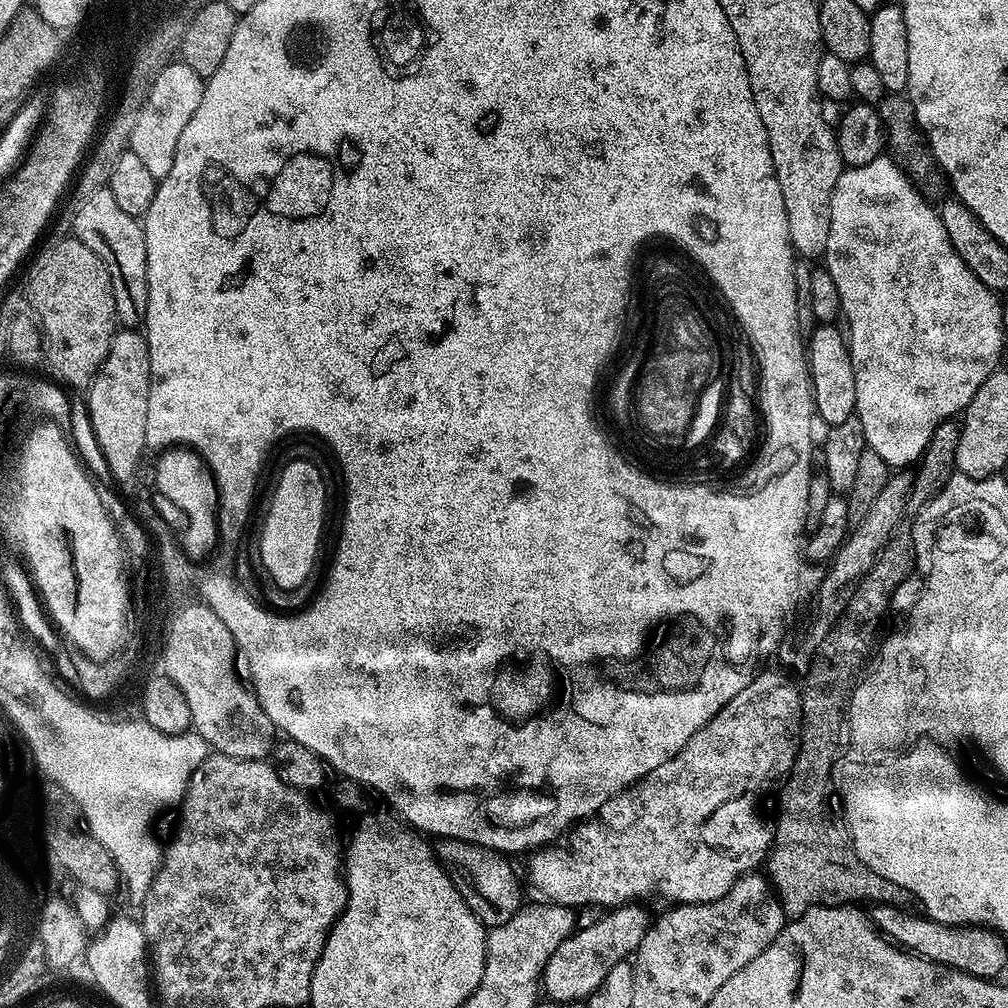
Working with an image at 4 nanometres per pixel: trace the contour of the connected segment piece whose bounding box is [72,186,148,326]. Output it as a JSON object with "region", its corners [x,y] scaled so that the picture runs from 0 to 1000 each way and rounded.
{"region":[[[95,185],[90,188],[92,190],[80,200],[71,218],[74,237],[89,244],[89,248],[101,256],[101,264],[105,264],[105,272],[109,272],[109,284],[113,284],[116,318],[123,323],[138,322],[143,316],[147,299],[143,223],[136,215],[118,206],[117,199],[107,186]]]}

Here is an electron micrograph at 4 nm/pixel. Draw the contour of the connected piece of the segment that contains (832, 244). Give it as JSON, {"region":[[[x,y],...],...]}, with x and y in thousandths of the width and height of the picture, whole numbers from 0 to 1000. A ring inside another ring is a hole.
{"region":[[[874,153],[867,161],[859,161],[859,165],[838,166],[823,196],[823,236],[815,255],[816,265],[820,266],[823,276],[827,276],[827,284],[831,284],[836,316],[841,316],[839,336],[841,347],[845,351],[849,388],[847,411],[855,419],[858,441],[865,444],[885,466],[897,466],[912,457],[929,424],[936,417],[951,414],[955,410],[966,391],[970,391],[970,383],[974,383],[974,379],[978,379],[978,375],[982,375],[982,371],[993,364],[992,352],[996,349],[996,310],[992,307],[993,295],[975,283],[947,251],[933,219],[932,209],[921,202],[924,201],[897,176],[893,166],[880,154]]]}

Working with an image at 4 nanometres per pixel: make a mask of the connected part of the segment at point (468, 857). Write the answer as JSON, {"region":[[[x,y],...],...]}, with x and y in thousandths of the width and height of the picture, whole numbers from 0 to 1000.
{"region":[[[461,833],[443,834],[445,845],[439,846],[438,853],[452,882],[466,899],[466,903],[477,913],[480,920],[487,923],[498,919],[498,915],[506,915],[518,900],[516,894],[516,877],[512,874],[512,865],[503,848],[491,845],[488,841],[480,841],[476,837],[467,837]]]}

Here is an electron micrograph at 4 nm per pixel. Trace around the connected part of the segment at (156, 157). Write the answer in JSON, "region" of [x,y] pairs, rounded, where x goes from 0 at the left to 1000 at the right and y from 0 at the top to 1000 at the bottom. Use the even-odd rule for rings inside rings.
{"region":[[[182,62],[166,63],[149,86],[144,103],[137,109],[127,146],[133,153],[137,153],[138,159],[149,173],[153,173],[155,180],[169,173],[169,165],[173,165],[173,153],[177,149],[177,137],[181,129],[185,129],[185,121],[192,117],[196,101],[200,101],[203,82],[203,76],[192,73],[192,69],[188,69],[188,65]]]}

